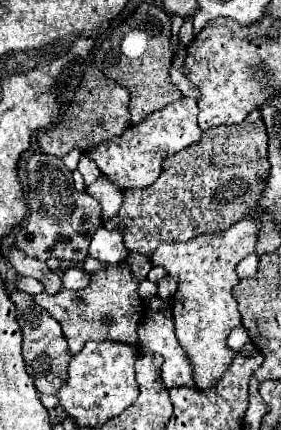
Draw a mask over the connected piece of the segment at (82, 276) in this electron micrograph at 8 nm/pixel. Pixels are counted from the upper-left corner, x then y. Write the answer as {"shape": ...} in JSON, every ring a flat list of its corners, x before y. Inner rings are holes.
{"shape":[[63,273,61,281,65,289,83,289,89,283,89,273]]}

